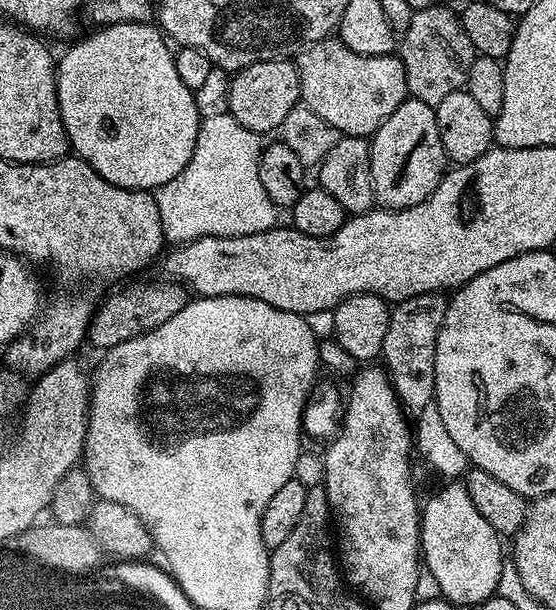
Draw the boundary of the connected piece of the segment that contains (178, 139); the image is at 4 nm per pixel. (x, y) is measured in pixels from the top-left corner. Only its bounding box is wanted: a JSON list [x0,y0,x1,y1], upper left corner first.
[57,22,202,191]

